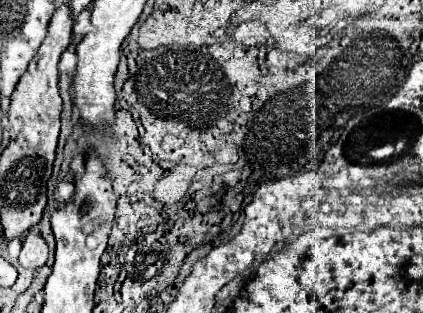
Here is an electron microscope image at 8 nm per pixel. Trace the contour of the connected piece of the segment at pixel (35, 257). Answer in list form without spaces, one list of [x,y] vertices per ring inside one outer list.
[[[36,228],[28,230],[24,234],[24,244],[22,244],[22,252],[18,256],[20,266],[30,268],[30,270],[38,270],[46,264],[48,258],[48,244],[46,240],[40,236],[40,232]]]

